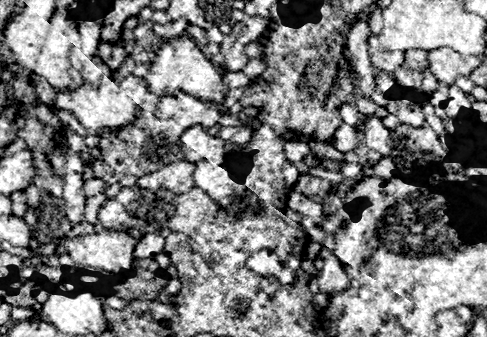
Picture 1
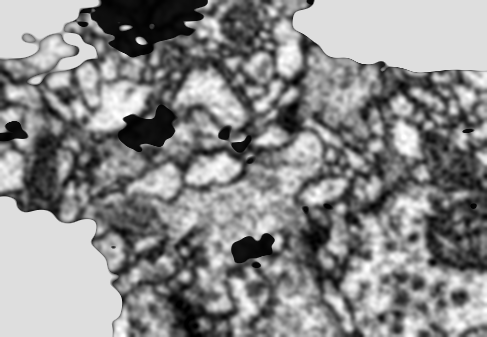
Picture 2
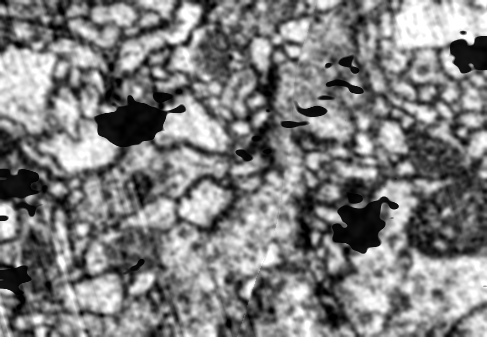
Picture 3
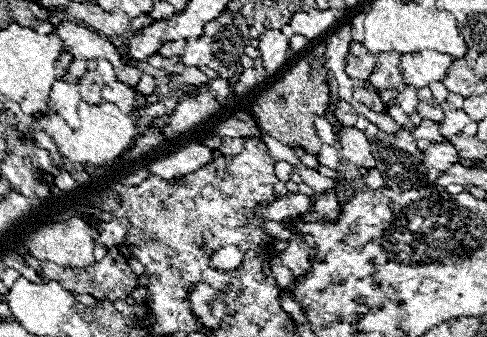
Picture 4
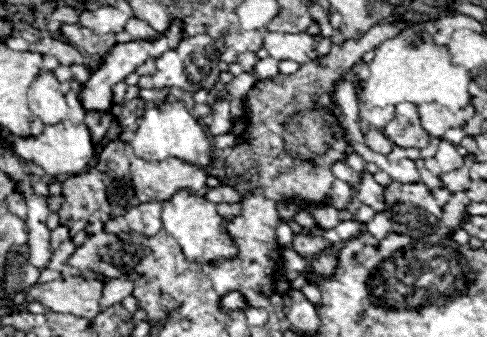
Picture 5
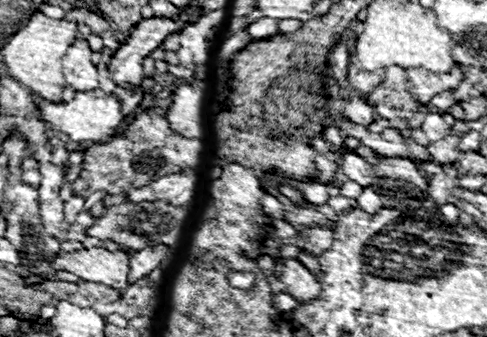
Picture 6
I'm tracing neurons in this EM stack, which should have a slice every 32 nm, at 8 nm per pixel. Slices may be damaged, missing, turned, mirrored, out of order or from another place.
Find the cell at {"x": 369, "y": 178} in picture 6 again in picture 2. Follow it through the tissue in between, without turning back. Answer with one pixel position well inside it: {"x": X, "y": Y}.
{"x": 405, "y": 138}

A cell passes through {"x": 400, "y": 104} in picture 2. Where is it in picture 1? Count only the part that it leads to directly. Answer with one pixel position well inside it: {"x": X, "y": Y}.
{"x": 366, "y": 106}

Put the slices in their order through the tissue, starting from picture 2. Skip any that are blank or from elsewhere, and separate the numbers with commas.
2, 4, 3, 1, 5, 6

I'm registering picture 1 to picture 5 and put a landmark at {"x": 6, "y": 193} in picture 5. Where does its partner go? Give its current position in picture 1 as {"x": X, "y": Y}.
{"x": 42, "y": 145}

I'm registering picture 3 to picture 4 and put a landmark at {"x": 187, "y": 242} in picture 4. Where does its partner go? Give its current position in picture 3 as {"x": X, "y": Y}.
{"x": 217, "y": 276}

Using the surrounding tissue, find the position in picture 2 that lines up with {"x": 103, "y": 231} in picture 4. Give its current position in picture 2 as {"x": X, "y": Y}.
{"x": 137, "y": 244}

